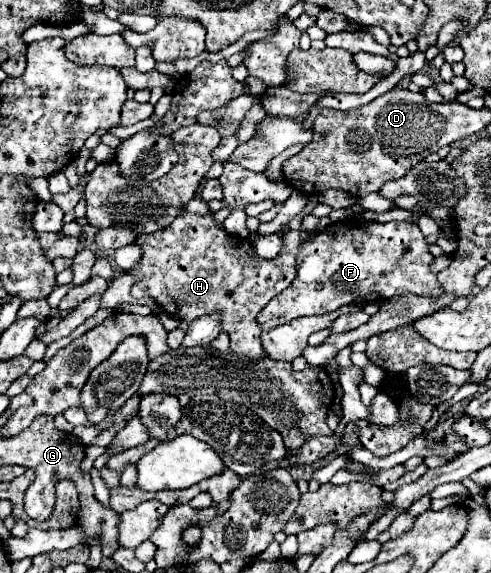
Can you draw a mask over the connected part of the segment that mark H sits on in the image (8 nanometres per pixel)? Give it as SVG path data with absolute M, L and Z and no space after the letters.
M182 214L176 218L176 222L172 222L172 226L158 230L154 234L144 234L144 238L138 238L136 244L142 248L144 256L140 260L140 264L136 266L136 270L132 272L138 282L132 286L132 296L134 298L144 298L150 296L154 298L160 308L170 314L172 318L178 320L186 320L192 322L198 316L204 314L212 314L216 310L222 312L222 332L226 332L230 336L230 348L238 354L246 354L248 358L256 360L264 354L264 348L260 344L260 326L256 324L256 314L264 308L264 304L274 298L276 294L280 294L286 286L290 286L294 272L296 272L296 254L300 248L300 242L308 240L310 232L286 232L282 236L284 240L284 250L280 252L278 258L274 260L262 260L252 244L246 238L236 238L230 236L226 230L218 228L214 224L214 216L198 216L198 214Z

